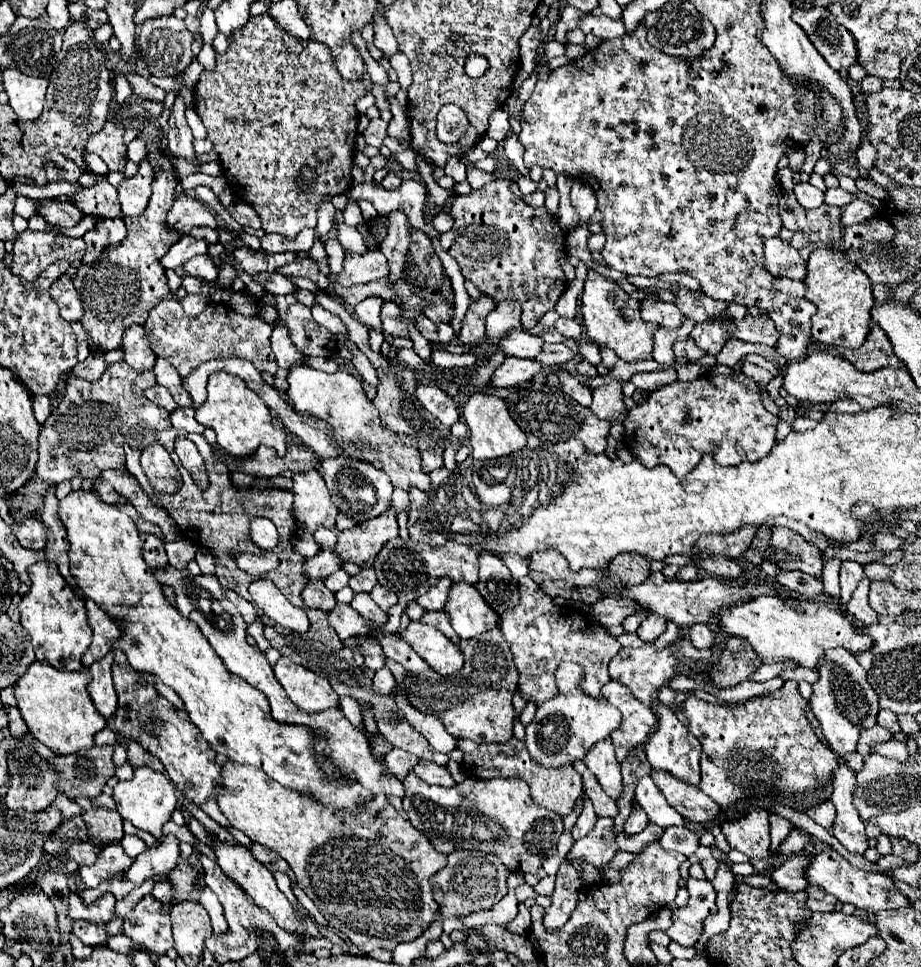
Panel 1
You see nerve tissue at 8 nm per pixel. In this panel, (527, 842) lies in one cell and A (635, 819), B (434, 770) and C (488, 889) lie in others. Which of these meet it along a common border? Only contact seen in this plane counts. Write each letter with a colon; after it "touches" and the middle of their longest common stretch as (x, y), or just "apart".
A: apart
B: touches (431, 784)
C: touches (484, 852)

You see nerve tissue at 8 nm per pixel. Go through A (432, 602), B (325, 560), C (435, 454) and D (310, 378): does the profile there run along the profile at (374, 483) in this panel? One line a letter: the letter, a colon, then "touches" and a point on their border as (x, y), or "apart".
A: apart
B: apart
C: apart
D: touches (372, 464)

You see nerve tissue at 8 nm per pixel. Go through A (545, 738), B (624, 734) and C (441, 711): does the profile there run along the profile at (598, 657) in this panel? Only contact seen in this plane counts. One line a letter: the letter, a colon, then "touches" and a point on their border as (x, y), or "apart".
A: touches (581, 683)
B: touches (601, 688)
C: touches (512, 656)

